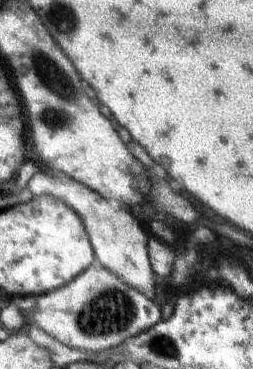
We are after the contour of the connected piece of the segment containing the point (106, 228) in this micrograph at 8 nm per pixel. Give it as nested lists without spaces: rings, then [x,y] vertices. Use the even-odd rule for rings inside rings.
[[[43,169],[34,174],[25,186],[34,196],[53,196],[61,202],[65,202],[75,214],[79,214],[85,232],[89,236],[91,248],[97,258],[97,262],[105,266],[109,272],[119,276],[121,282],[127,286],[135,288],[137,292],[147,295],[150,299],[156,297],[155,276],[149,255],[147,252],[147,242],[149,242],[149,233],[145,232],[139,222],[131,213],[129,208],[122,205],[116,205],[87,186],[79,184],[77,180],[71,180],[65,174]]]

